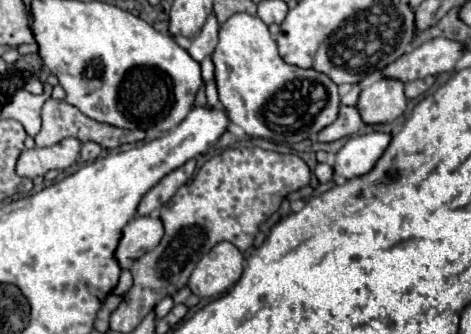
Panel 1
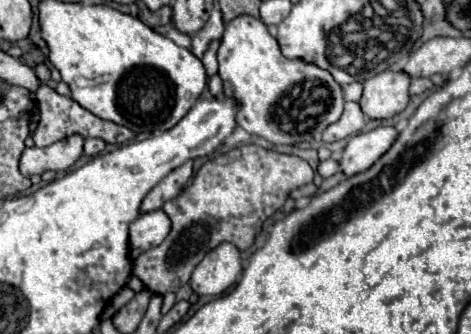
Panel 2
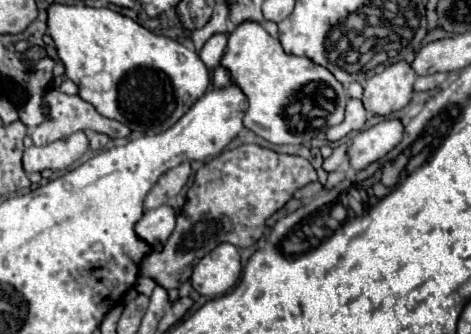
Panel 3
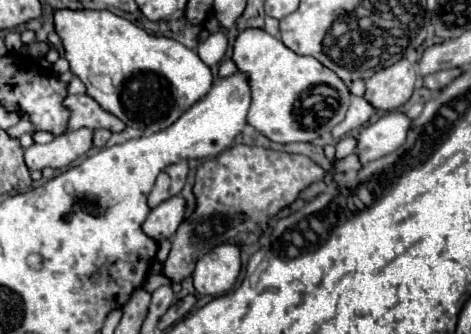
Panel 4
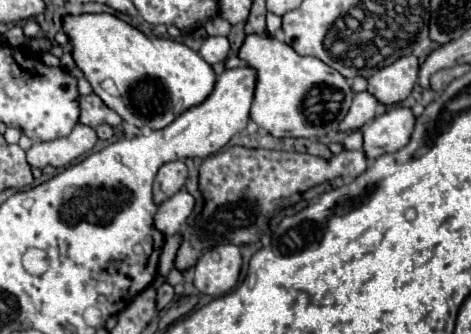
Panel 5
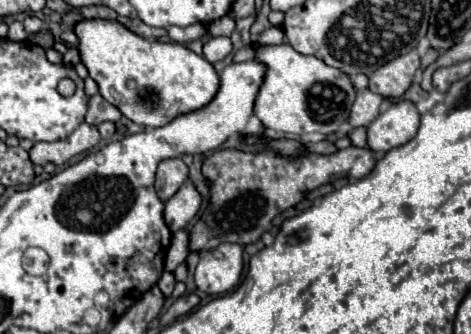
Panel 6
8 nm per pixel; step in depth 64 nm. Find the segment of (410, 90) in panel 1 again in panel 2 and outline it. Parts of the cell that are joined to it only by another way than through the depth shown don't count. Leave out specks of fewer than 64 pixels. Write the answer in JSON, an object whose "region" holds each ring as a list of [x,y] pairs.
{"region":[[[414,78],[414,80],[410,82],[410,96],[414,96],[414,94],[422,94],[422,92],[430,90],[432,86],[434,86],[434,84],[432,84],[430,78]]]}

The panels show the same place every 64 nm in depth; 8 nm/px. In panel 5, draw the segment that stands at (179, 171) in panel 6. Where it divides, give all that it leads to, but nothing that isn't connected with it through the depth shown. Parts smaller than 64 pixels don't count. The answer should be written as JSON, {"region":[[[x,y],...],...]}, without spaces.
{"region":[[[182,160],[164,164],[154,180],[154,196],[152,196],[154,204],[162,204],[164,200],[168,200],[176,192],[180,192],[184,188],[186,176],[188,176],[188,170]]]}

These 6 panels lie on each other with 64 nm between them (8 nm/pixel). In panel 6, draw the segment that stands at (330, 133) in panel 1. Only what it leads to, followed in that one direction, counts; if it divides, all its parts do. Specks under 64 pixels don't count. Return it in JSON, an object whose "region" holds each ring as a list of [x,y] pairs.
{"region":[[[370,90],[366,92],[358,92],[352,108],[350,108],[350,116],[348,116],[348,122],[352,128],[358,128],[358,126],[368,126],[376,116],[378,116],[378,108],[382,104],[382,96],[380,94],[374,94]]]}

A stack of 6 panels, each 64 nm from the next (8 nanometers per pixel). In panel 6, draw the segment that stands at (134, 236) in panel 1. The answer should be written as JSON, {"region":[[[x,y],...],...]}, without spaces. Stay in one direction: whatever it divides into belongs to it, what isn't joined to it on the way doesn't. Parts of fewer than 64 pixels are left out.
{"region":[[[186,182],[170,200],[164,202],[164,222],[170,228],[170,232],[182,230],[192,216],[200,208],[200,194],[192,186],[192,182]]]}

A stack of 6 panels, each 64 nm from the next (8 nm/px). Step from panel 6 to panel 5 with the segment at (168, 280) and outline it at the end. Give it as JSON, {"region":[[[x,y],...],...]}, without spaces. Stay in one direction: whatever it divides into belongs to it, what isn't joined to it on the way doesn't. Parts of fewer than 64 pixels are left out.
{"region":[[[162,284],[158,290],[156,290],[156,310],[164,310],[174,298],[174,288],[170,284]]]}

